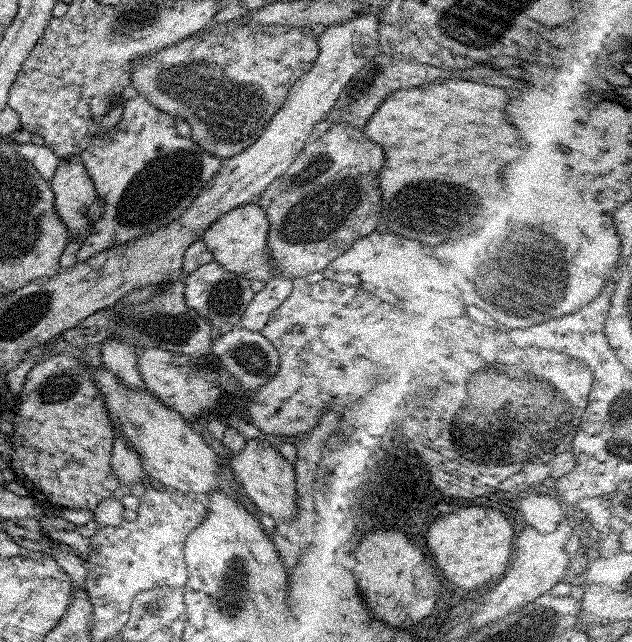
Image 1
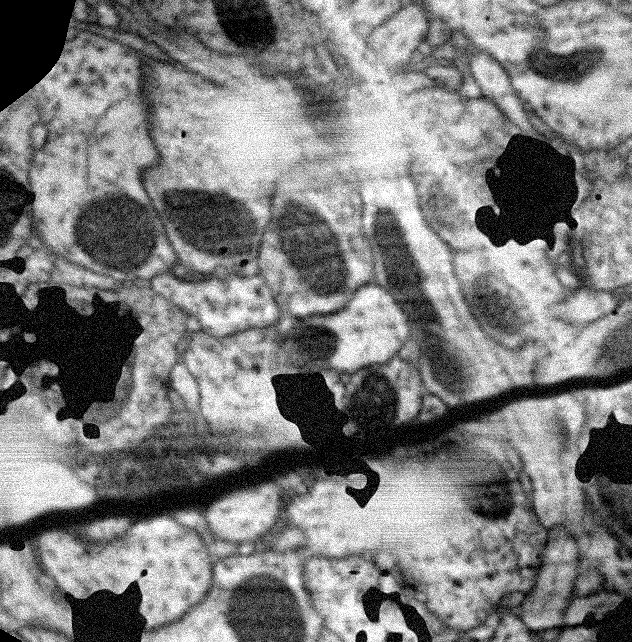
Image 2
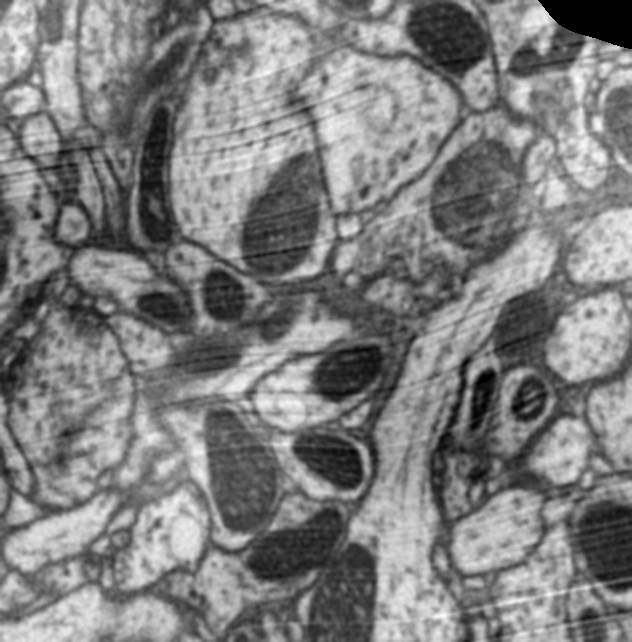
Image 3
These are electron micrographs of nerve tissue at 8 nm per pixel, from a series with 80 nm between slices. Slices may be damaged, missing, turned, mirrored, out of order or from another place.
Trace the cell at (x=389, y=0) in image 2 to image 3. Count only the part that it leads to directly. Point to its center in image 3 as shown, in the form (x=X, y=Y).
(x=73, y=225)

